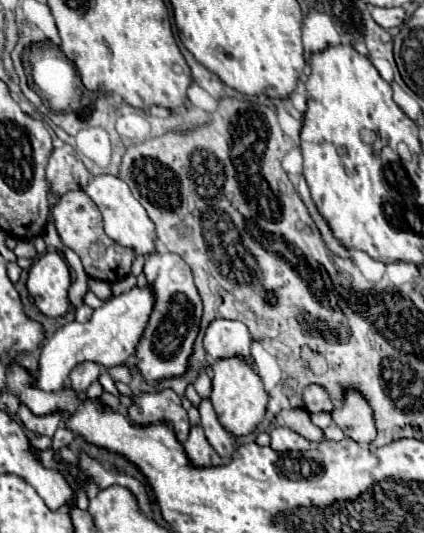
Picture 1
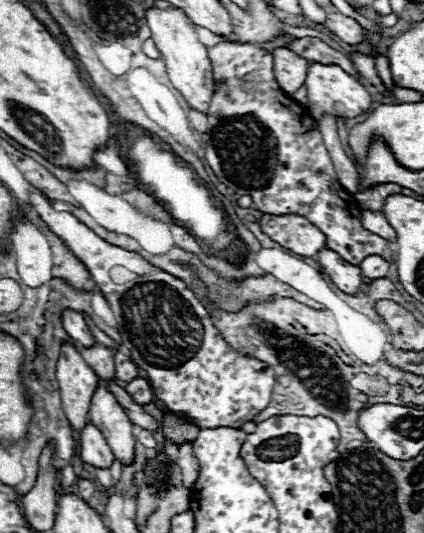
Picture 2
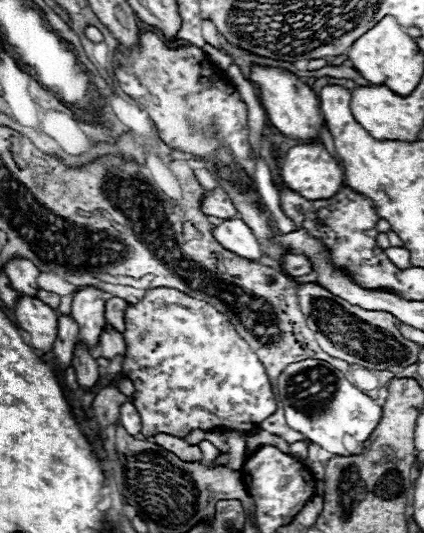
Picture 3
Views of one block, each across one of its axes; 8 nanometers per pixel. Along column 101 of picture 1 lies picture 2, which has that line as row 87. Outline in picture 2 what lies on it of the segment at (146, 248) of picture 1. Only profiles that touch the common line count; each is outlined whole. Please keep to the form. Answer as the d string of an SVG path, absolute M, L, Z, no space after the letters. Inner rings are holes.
M150 6L144 8L144 16L148 22L148 28L152 32L152 40L156 48L162 54L162 60L166 64L166 72L172 80L172 86L184 96L184 100L198 112L206 112L210 98L212 98L212 64L208 60L206 46L198 40L198 34L188 20L188 16L180 8L158 8Z

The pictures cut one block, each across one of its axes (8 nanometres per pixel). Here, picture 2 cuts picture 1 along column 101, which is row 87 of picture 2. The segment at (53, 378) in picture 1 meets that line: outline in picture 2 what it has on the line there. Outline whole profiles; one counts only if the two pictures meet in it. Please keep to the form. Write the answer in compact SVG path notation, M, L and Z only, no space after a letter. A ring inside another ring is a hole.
M310 64L308 76L304 80L306 88L308 88L308 114L316 120L320 118L320 114L332 114L332 116L340 116L340 118L356 118L362 112L370 110L372 106L372 98L368 94L368 90L352 76L348 76L340 66L330 66L330 64Z

